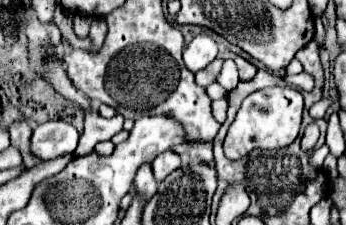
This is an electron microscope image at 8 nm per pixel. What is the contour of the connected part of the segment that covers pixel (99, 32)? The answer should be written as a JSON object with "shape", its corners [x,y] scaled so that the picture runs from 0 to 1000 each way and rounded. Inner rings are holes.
{"shape":[[[275,76],[269,102],[263,102],[263,138],[257,138],[257,164],[269,173],[269,218],[263,227],[280,227],[292,200],[298,200],[298,173],[303,173],[303,147],[309,147],[309,111],[292,76]]]}

